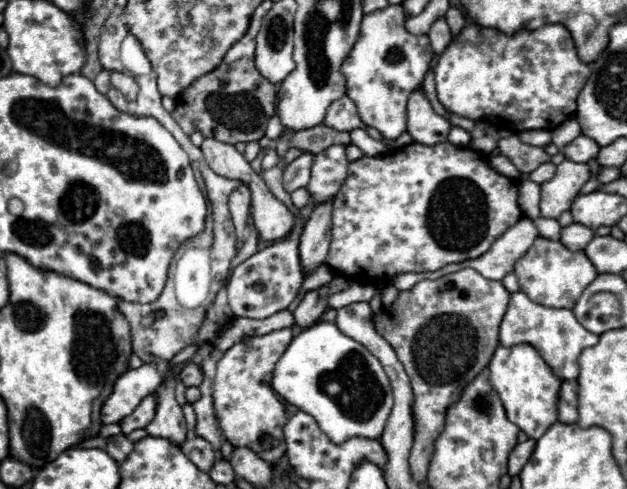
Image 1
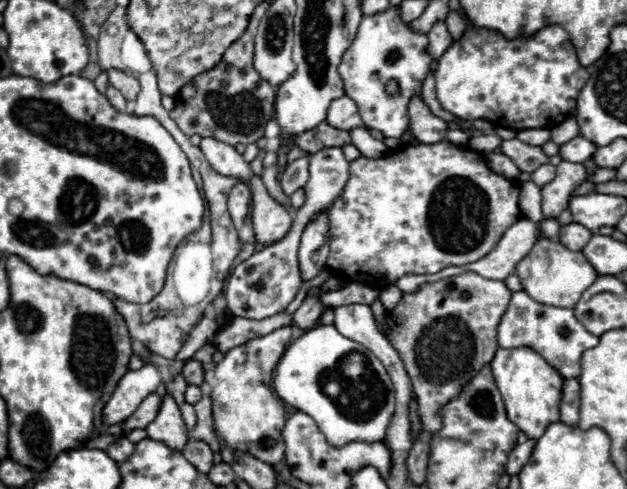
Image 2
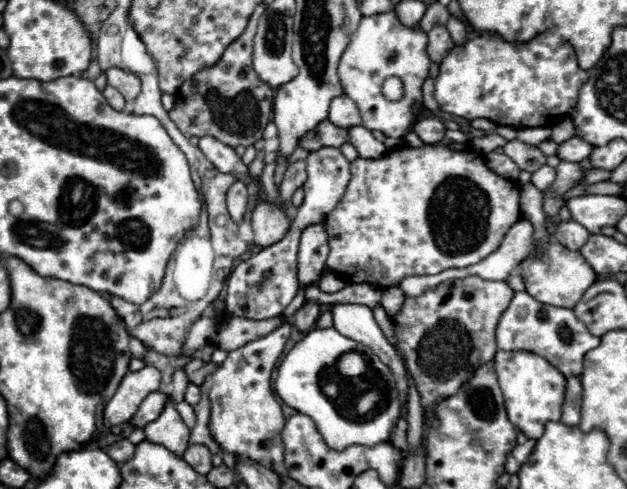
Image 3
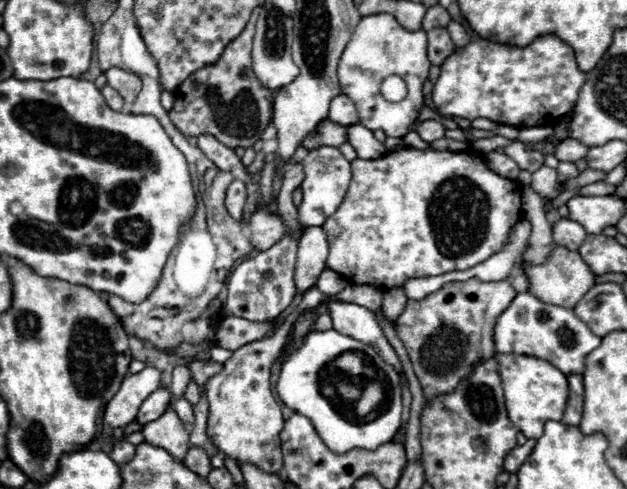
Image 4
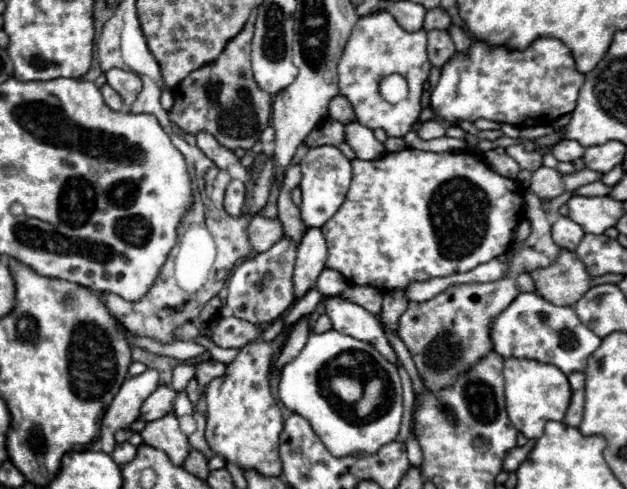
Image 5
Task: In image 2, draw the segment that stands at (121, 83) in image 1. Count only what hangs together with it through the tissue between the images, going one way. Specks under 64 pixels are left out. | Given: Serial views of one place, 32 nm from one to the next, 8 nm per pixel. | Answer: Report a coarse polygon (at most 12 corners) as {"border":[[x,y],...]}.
{"border":[[110,70],[110,84],[126,100],[138,96],[140,84],[134,76]]}

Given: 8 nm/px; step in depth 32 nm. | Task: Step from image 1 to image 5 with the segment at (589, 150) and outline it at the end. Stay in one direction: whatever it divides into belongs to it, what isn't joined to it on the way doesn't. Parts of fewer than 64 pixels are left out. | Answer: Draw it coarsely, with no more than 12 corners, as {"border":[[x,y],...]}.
{"border":[[560,140],[552,154],[560,162],[574,162],[584,156],[576,140]]}

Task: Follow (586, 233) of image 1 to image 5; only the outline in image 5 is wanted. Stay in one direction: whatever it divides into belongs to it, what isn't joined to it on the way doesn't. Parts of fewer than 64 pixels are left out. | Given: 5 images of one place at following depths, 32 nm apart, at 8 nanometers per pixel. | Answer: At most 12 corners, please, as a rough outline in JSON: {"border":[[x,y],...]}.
{"border":[[560,216],[552,224],[552,238],[560,248],[576,250],[584,230]]}

